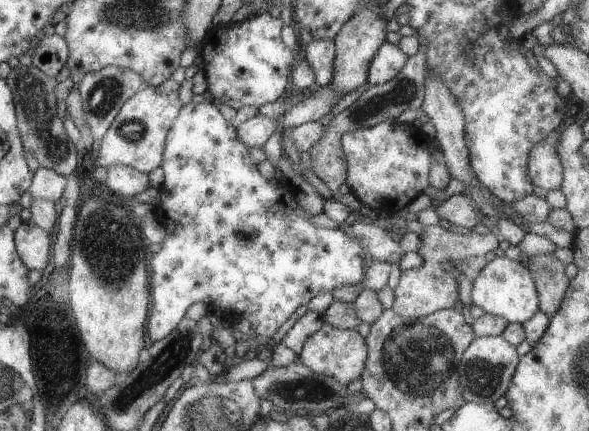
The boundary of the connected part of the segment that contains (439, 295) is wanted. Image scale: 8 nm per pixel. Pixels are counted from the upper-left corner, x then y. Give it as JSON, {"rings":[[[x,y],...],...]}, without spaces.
{"rings":[[[438,223],[424,226],[419,232],[420,248],[418,256],[422,264],[408,270],[403,270],[398,284],[393,289],[393,305],[391,309],[402,318],[417,319],[438,309],[452,309],[458,301],[458,284],[456,279],[460,270],[454,266],[453,260],[462,260],[470,256],[484,256],[486,252],[494,252],[498,248],[500,238],[494,234],[479,235],[477,233],[454,234]]]}

